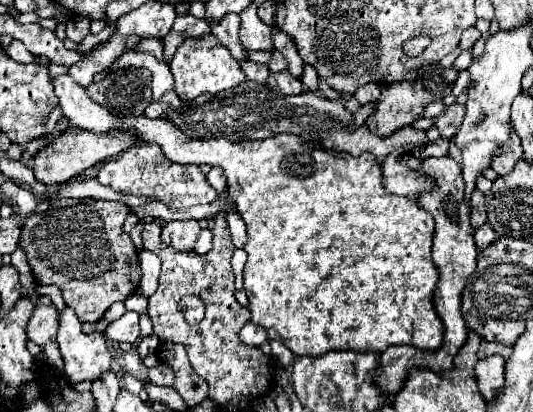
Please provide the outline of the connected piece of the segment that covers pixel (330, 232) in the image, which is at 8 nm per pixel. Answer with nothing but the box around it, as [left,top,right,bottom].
[53,73,443,357]

